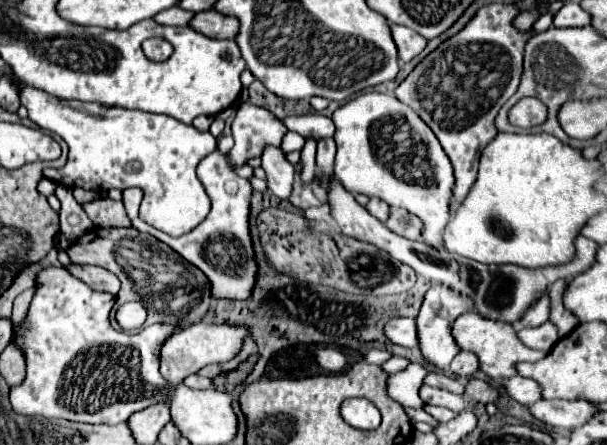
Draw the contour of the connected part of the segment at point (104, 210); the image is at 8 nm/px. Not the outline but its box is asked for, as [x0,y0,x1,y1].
[83,197,131,227]

